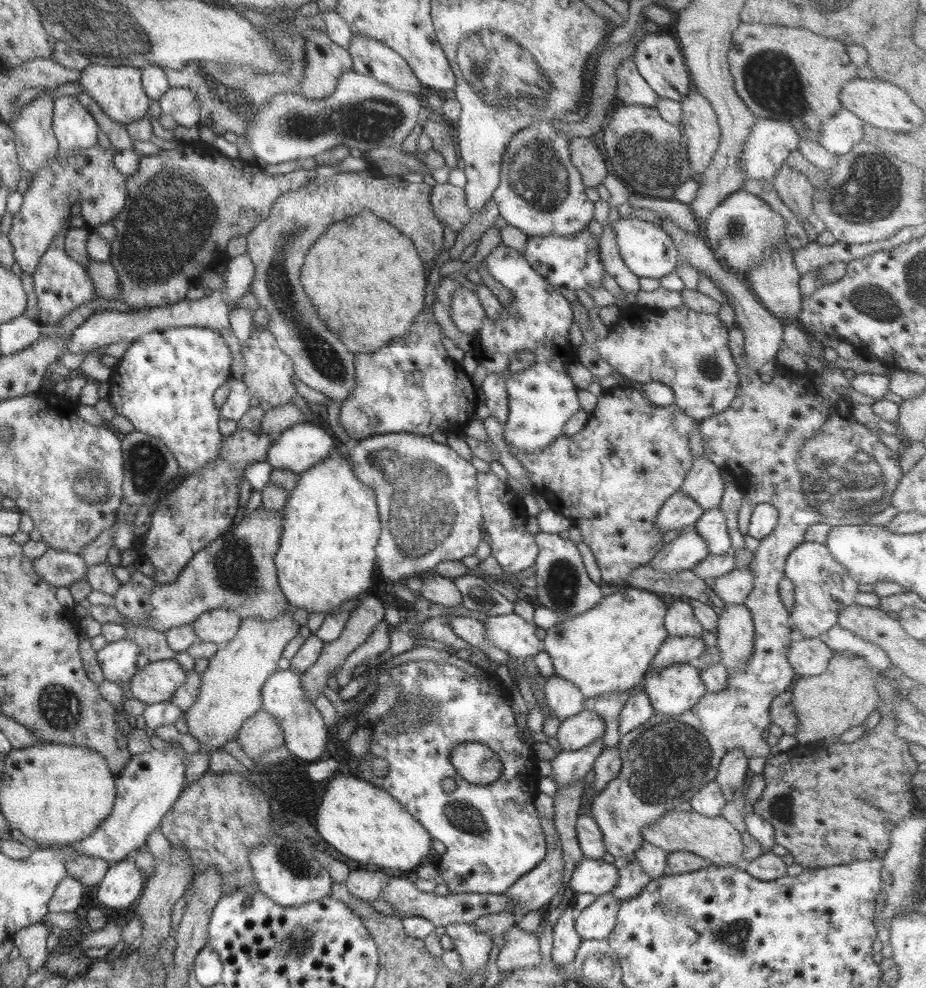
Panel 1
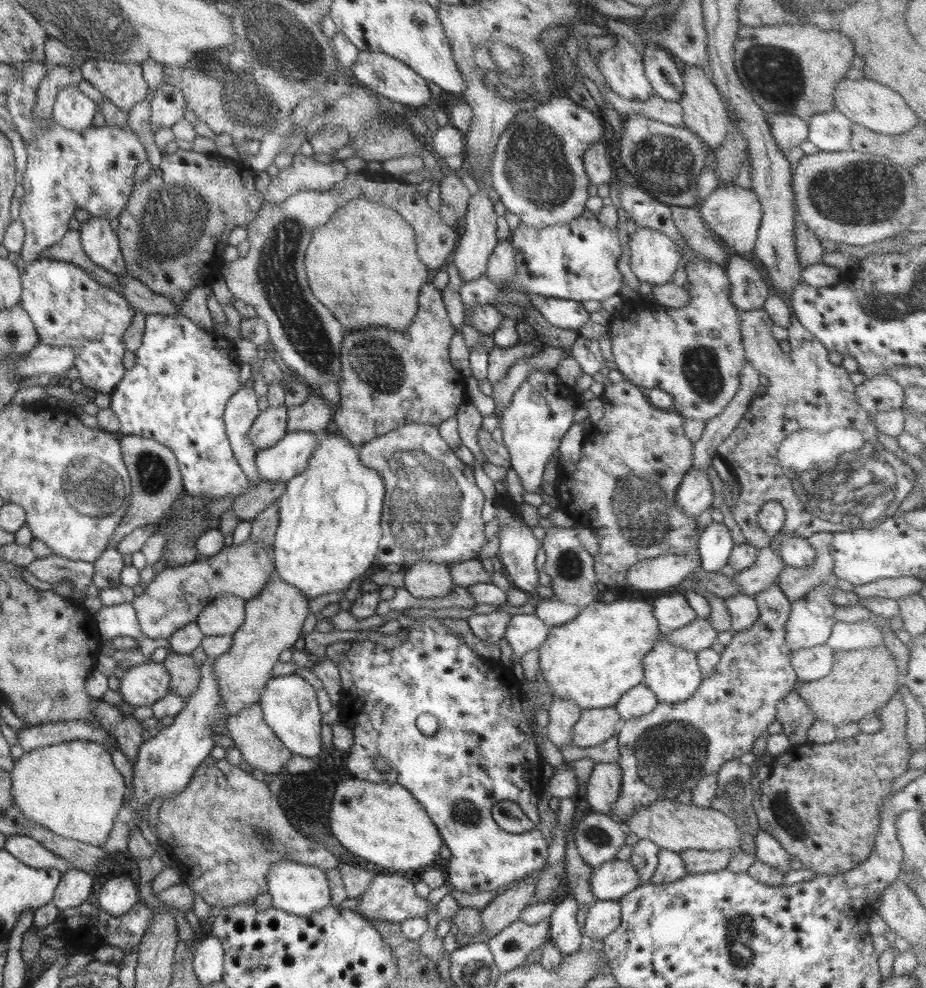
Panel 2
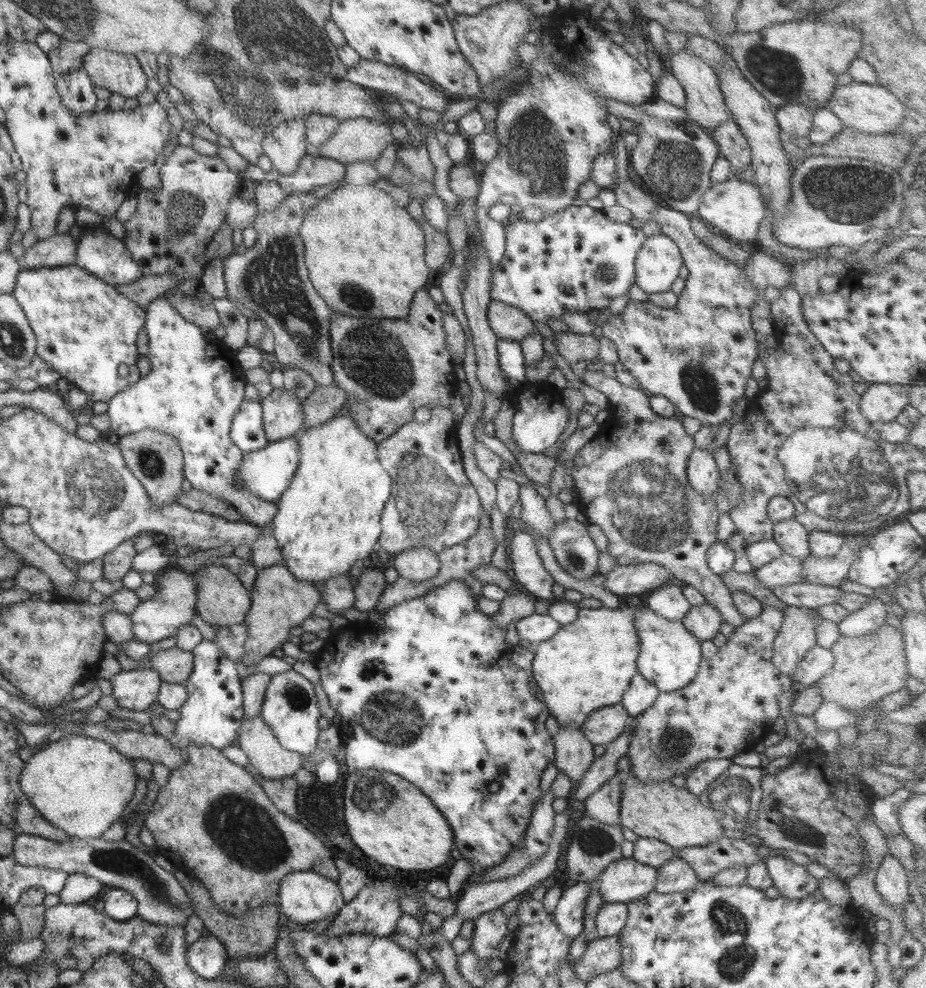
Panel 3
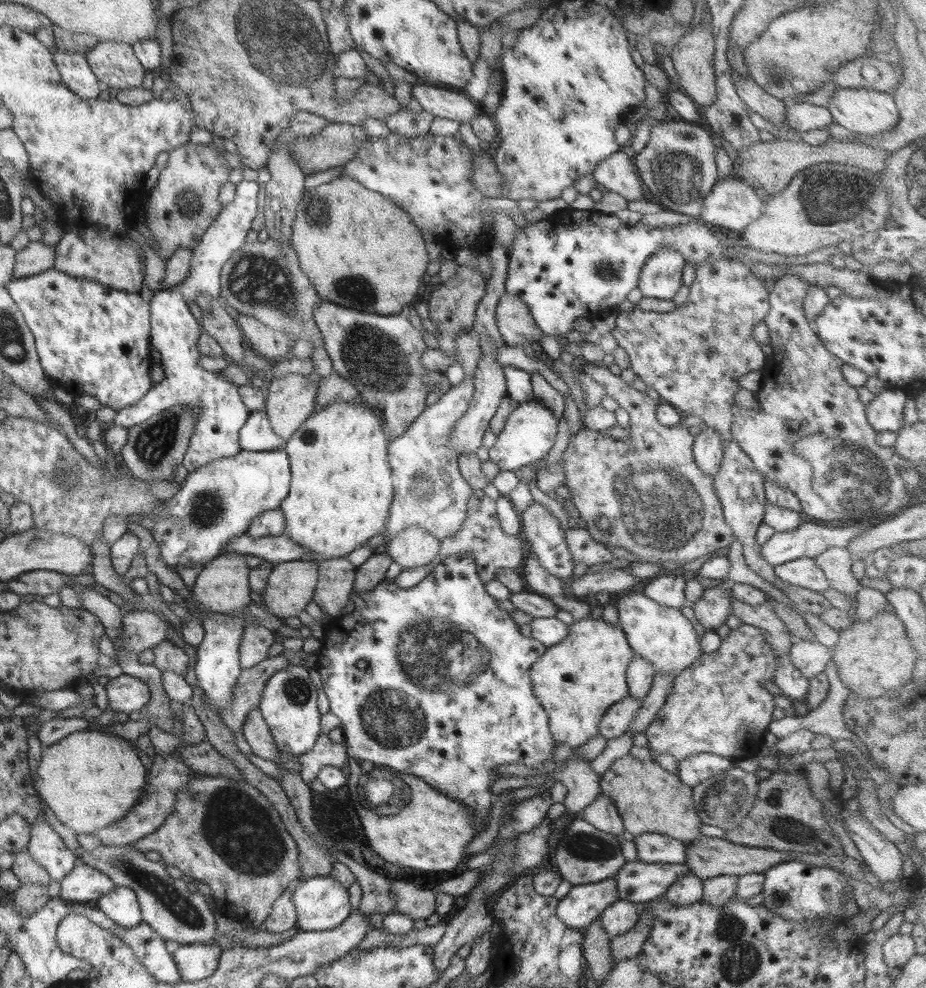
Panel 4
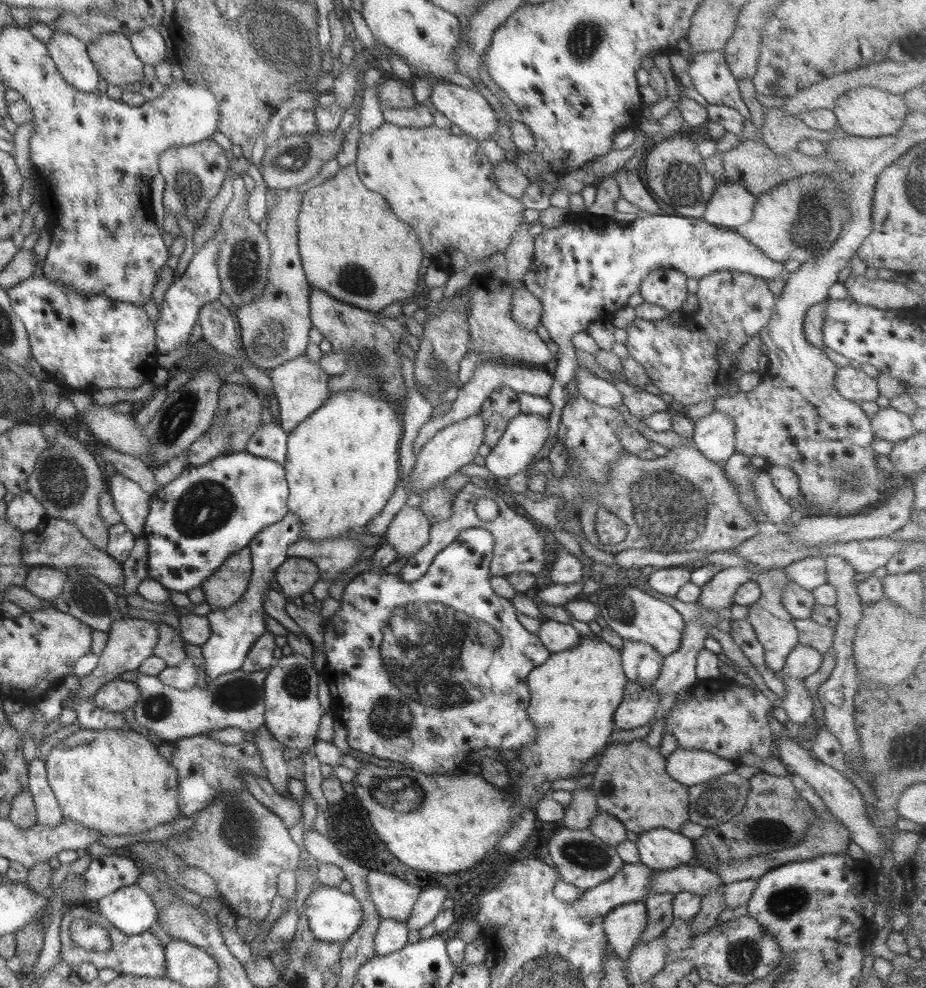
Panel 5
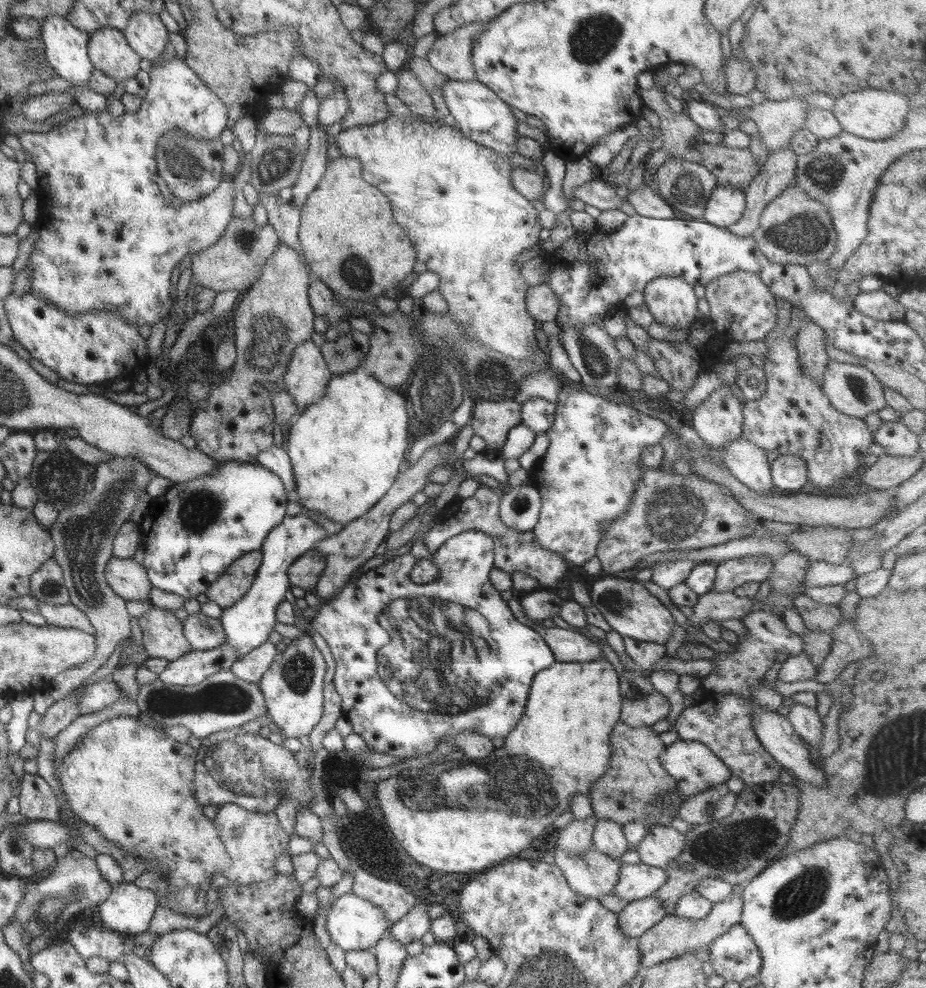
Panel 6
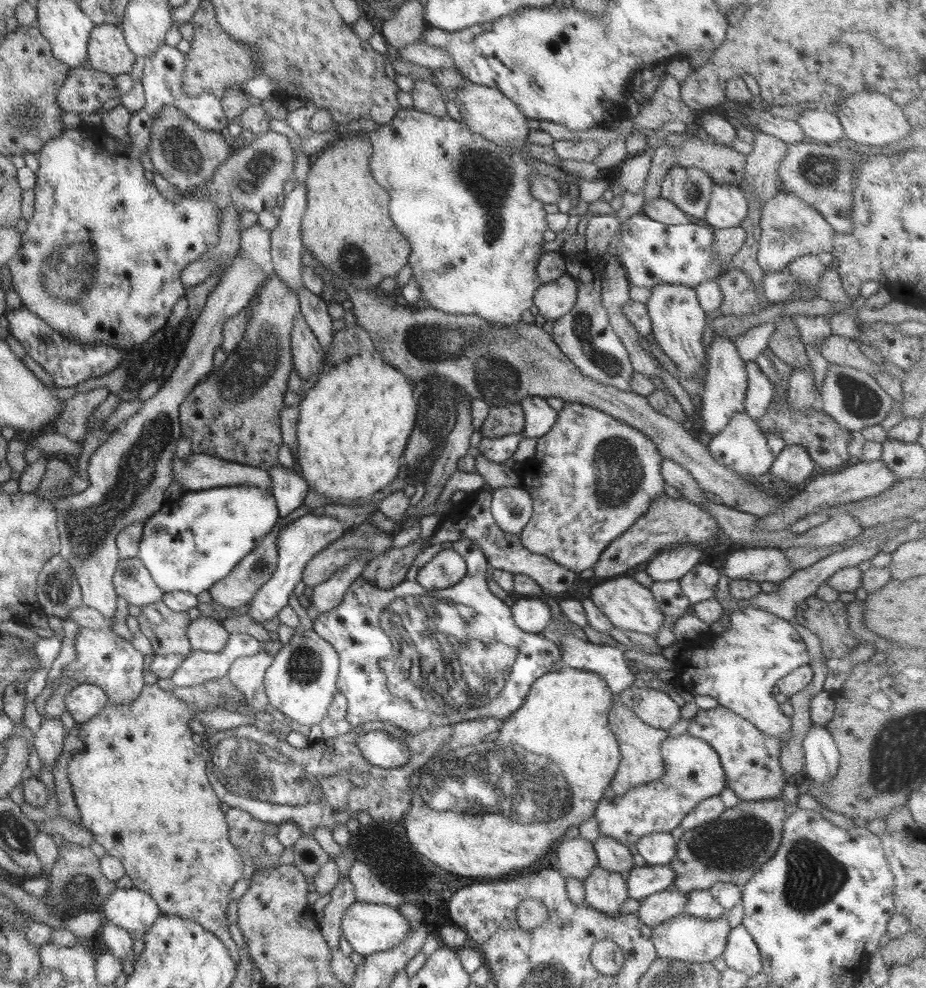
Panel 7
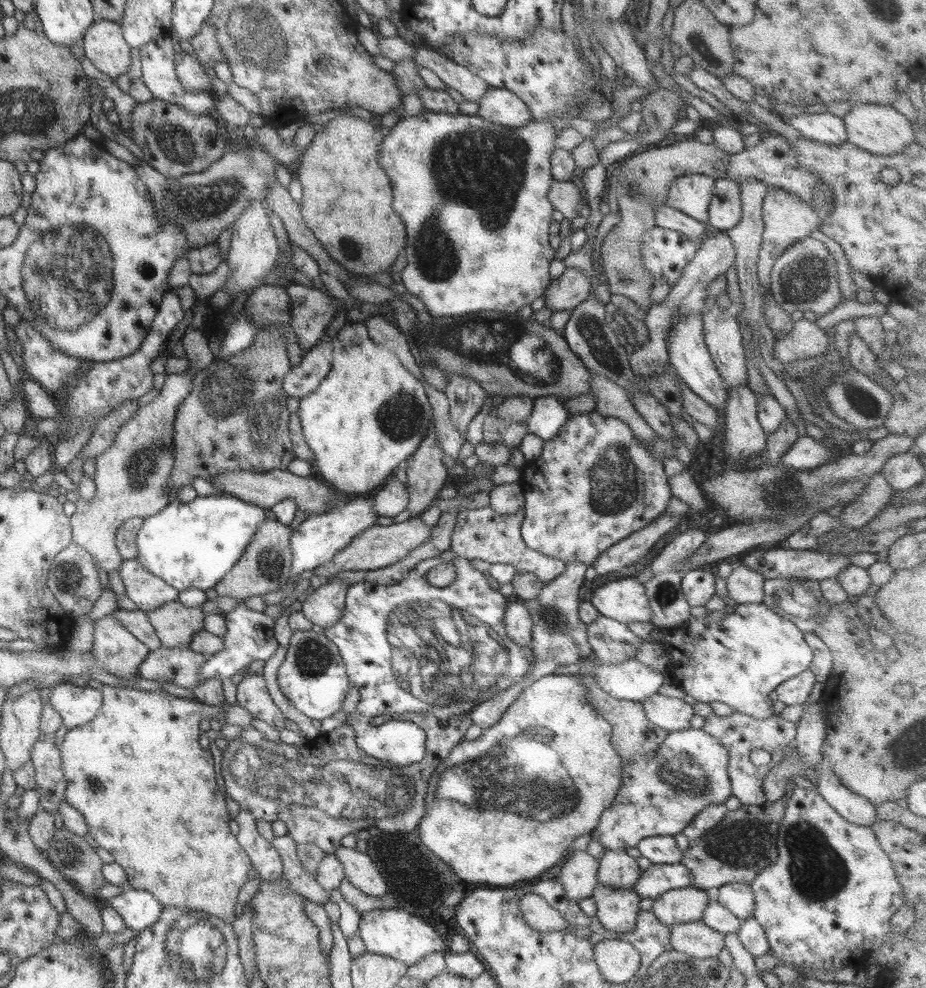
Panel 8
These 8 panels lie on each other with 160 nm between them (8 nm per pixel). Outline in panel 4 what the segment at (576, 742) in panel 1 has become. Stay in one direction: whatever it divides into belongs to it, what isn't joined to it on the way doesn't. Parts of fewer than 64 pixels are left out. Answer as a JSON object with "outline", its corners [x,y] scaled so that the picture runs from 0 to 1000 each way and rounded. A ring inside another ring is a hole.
{"outline":[[[680,703],[662,713],[647,731],[647,743],[654,748],[667,747],[675,743],[691,714],[692,710]]]}

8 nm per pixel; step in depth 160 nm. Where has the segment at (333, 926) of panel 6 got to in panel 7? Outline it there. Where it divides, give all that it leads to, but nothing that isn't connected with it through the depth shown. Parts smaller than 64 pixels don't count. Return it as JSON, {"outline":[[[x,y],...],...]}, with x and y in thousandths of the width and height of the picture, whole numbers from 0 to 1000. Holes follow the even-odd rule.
{"outline":[[[384,912],[369,927],[368,945],[375,949],[382,964],[397,968],[410,963],[418,963],[434,953],[444,940],[444,935],[431,921],[413,915],[397,915]]]}

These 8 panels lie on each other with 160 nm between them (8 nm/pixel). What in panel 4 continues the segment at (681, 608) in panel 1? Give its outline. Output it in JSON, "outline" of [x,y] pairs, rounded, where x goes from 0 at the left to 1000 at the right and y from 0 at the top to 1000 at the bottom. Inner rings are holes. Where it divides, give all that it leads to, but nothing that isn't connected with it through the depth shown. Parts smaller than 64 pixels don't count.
{"outline":[[[722,578],[716,579],[704,586],[704,588],[695,595],[695,601],[721,615],[737,615],[742,613],[745,608],[740,604],[740,591],[743,588],[744,583],[741,578],[731,578],[730,580],[724,580]]]}

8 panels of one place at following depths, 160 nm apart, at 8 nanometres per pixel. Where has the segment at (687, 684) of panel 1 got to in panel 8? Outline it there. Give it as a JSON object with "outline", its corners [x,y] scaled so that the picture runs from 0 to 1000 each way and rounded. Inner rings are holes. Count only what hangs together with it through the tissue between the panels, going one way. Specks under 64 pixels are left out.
{"outline":[[[674,584],[645,595],[637,609],[650,623],[672,632],[703,630],[705,624],[697,593],[687,584]]]}

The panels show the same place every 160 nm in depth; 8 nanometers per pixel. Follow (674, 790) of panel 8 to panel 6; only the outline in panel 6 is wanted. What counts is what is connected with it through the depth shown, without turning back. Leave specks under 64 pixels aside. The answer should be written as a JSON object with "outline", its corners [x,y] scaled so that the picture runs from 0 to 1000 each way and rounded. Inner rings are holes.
{"outline":[[[729,749],[726,753],[718,756],[718,760],[712,765],[715,775],[728,789],[730,789],[731,800],[722,810],[705,813],[698,820],[701,822],[698,837],[702,835],[722,835],[725,834],[727,820],[732,818],[742,808],[780,793],[784,793],[792,784],[788,776],[780,771],[767,757],[756,750]]]}

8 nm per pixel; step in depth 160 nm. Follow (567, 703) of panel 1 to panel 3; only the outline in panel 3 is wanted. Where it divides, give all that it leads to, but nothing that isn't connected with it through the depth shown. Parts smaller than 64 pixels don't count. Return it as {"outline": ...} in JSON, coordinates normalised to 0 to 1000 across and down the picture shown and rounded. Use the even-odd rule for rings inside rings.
{"outline":[[[605,734],[603,743],[597,746],[597,752],[599,757],[597,772],[604,780],[610,781],[622,796],[644,769],[640,753],[620,734]]]}

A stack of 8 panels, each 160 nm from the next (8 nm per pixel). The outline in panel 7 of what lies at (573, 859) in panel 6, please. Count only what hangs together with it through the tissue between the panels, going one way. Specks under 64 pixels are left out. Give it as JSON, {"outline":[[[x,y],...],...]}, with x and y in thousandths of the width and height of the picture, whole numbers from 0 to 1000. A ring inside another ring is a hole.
{"outline":[[[648,876],[641,877],[637,887],[631,889],[631,912],[646,921],[652,923],[657,927],[665,927],[672,924],[672,915],[678,909],[678,899],[676,896],[676,888],[665,883],[657,883]]]}

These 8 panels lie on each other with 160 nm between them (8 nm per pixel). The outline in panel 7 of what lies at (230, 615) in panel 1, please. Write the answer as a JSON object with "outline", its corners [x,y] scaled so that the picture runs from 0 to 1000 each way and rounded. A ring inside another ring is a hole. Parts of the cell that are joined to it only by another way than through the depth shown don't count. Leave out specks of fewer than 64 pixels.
{"outline":[[[299,531],[282,548],[279,553],[267,561],[249,578],[244,585],[237,587],[226,595],[231,608],[244,615],[257,615],[268,612],[276,598],[294,583],[300,569],[300,539],[305,535]]]}

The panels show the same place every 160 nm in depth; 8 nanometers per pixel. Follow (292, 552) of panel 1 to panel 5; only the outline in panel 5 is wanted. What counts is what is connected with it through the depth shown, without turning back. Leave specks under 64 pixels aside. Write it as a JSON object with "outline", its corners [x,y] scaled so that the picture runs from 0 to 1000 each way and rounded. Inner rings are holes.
{"outline":[[[392,393],[363,397],[356,400],[354,406],[343,416],[340,416],[322,432],[314,436],[310,443],[310,461],[308,466],[308,483],[312,490],[311,517],[325,526],[325,545],[330,547],[352,547],[353,545],[363,545],[375,540],[382,534],[394,534],[396,530],[406,522],[413,519],[417,509],[433,486],[433,471],[431,468],[431,455],[436,439],[435,422],[433,411],[428,410],[420,403],[413,403],[409,399],[400,399],[393,397]]]}

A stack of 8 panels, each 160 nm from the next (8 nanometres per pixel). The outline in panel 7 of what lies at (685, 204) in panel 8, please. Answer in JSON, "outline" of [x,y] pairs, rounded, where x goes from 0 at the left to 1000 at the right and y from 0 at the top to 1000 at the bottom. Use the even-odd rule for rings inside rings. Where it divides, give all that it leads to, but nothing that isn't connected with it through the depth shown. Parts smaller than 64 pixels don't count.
{"outline":[[[728,168],[717,177],[712,187],[715,199],[724,201],[737,215],[760,222],[773,186],[756,170]]]}

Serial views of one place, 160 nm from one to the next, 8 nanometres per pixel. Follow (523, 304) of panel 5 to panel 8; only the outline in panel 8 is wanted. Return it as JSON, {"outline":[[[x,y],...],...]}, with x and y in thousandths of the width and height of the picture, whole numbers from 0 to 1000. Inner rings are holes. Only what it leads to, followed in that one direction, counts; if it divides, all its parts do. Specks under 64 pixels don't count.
{"outline":[[[623,271],[611,273],[599,282],[595,282],[587,299],[590,313],[597,316],[618,314],[633,304],[638,293],[637,282]]]}

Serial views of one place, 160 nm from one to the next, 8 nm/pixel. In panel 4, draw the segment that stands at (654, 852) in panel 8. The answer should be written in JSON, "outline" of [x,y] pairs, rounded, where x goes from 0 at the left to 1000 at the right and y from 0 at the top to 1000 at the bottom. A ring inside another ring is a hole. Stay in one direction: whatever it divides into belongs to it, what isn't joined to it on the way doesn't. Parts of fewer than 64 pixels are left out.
{"outline":[[[708,842],[685,847],[689,871],[698,874],[738,874],[741,871],[741,855],[735,851]]]}

